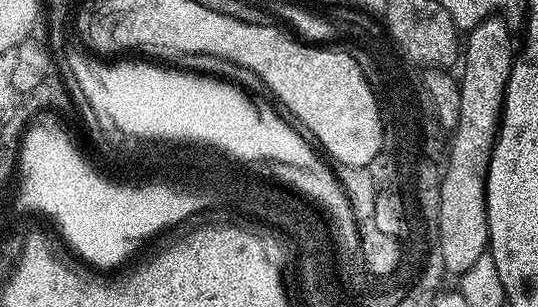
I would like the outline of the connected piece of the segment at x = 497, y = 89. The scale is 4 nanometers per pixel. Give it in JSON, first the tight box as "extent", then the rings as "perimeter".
{"extent":[442,17,514,277],"perimeter":[[[493,17],[484,19],[477,25],[477,27],[467,32],[466,38],[462,43],[462,63],[464,59],[464,72],[459,72],[458,82],[460,85],[460,104],[458,105],[458,125],[452,132],[450,132],[450,139],[446,147],[446,165],[444,173],[444,182],[442,184],[442,198],[443,198],[443,229],[444,229],[444,255],[448,266],[455,268],[456,277],[460,276],[466,269],[470,269],[470,265],[474,265],[474,261],[478,261],[478,257],[486,254],[488,249],[488,222],[486,221],[486,177],[488,176],[488,166],[490,165],[490,157],[492,150],[496,144],[496,135],[500,132],[500,114],[504,108],[504,90],[508,84],[510,77],[510,69],[512,68],[512,60],[514,58],[514,43],[512,47],[512,31],[509,20],[504,17]]]}

